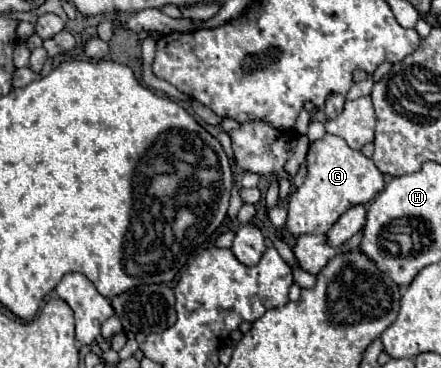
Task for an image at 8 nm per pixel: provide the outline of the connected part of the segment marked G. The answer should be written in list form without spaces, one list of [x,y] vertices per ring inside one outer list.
[[[326,134],[308,148],[308,174],[304,184],[290,194],[288,224],[286,228],[294,234],[326,234],[330,226],[356,204],[366,204],[378,196],[384,188],[384,174],[376,168],[372,158],[360,150],[352,150],[342,138]]]

